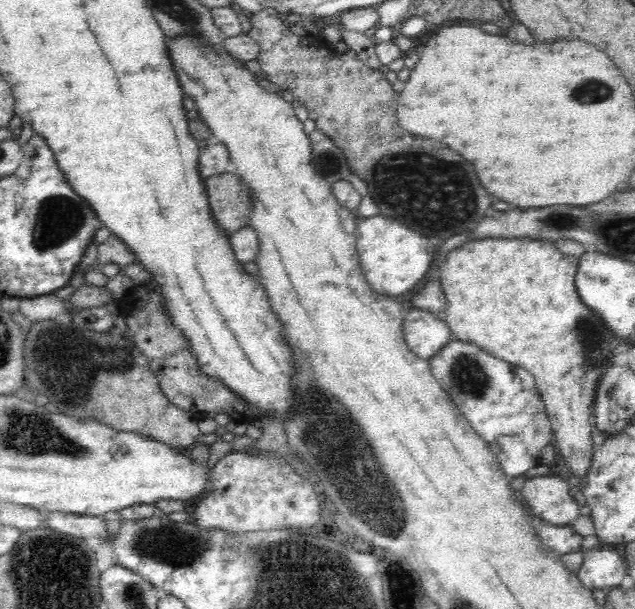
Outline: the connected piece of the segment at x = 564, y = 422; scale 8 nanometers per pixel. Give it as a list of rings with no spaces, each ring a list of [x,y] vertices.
[[[498,238],[466,242],[462,248],[458,247],[448,254],[440,268],[440,283],[446,297],[443,308],[445,321],[454,338],[460,342],[476,344],[488,354],[494,354],[504,362],[527,370],[535,378],[553,431],[553,444],[560,450],[557,458],[582,482],[588,476],[598,444],[598,438],[593,438],[596,433],[594,406],[598,384],[610,366],[608,362],[600,363],[608,354],[602,344],[602,330],[608,330],[609,327],[592,307],[582,302],[576,290],[578,260],[574,256],[562,254],[556,244],[548,240],[540,242]]]

